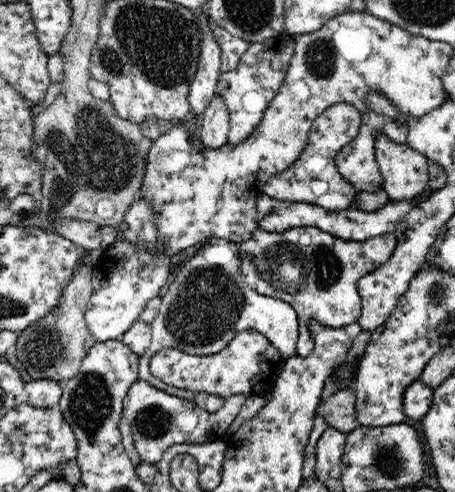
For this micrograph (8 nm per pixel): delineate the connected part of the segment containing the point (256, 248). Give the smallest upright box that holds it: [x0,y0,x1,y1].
[239,227,395,358]

